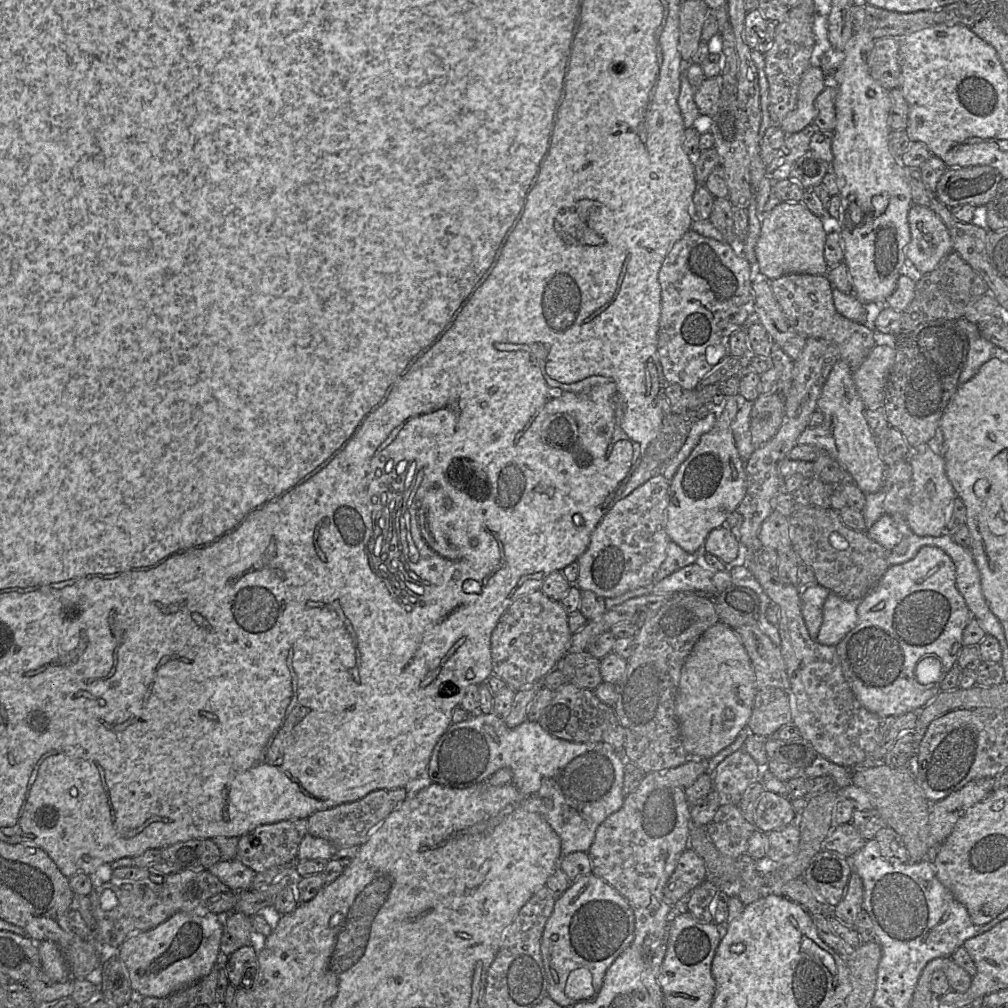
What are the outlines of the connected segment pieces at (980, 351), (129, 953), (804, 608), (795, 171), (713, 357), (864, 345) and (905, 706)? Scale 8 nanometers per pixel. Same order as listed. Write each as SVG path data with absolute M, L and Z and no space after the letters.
M960 318L954 322L964 331L969 342L967 361L958 380L959 385L962 385L969 381L983 364L993 358L995 346L981 336L977 324L965 318Z
M179 911L156 927L127 937L118 946L116 957L128 972L133 994L138 997L165 997L208 975L215 963L221 958L222 918L214 913Z
M818 583L801 588L801 612L809 635L814 640L817 640L823 621L823 605L830 593L830 590Z
M808 150L796 160L790 171L789 179L799 183L805 190L822 184L824 176L831 170L831 164Z
M689 230L675 242L665 257L658 274L658 281L661 287L661 316L659 320L657 351L664 377L668 383L679 384L683 390L695 390L702 378L710 372L719 369L729 357L732 357L729 352L731 334L741 328L747 327L750 321L753 321L755 312L755 293L752 288L752 281L754 274L754 267L739 252L737 247L732 247L728 243L704 237L693 230Z
M785 274L770 281L770 287L789 325L806 339L813 337L833 342L839 349L840 359L852 370L862 364L876 345L873 330L837 312L827 275Z
M934 546L922 547L916 556L903 564L890 566L883 577L875 585L875 587L862 599L857 608L858 621L856 626L844 637L844 639L836 645L837 654L839 656L842 671L846 681L856 695L859 702L870 712L882 717L899 717L909 712L919 712L927 704L929 704L941 691L938 680L931 684L920 684L915 676L915 670L918 662L925 657L938 658L942 665L942 675L939 679L944 680L946 674L955 666L957 659L961 654L963 646L963 633L973 616L968 608L966 601L956 584L956 569L952 559L943 550Z

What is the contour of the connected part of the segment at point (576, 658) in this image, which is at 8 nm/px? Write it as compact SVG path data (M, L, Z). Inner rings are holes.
M587 651L568 652L555 666L567 678L567 683L581 688L596 689L603 682L600 673L600 660Z

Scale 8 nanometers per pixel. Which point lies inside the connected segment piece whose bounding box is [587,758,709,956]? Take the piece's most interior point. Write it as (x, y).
(636, 849)

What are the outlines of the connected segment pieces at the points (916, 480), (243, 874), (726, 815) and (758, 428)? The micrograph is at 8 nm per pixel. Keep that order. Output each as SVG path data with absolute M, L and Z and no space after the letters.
M922 444L911 450L909 462L912 467L912 491L906 522L917 536L941 536L947 532L947 524L958 497L946 475L944 457L933 446Z
M236 858L231 860L219 860L209 867L208 870L233 891L251 889L253 878L257 874Z
M732 804L721 805L706 825L715 847L734 860L746 853L748 840L755 830L757 828L744 818L739 806Z
M778 393L757 397L750 412L750 432L755 448L763 446L775 435L784 414L784 401Z

